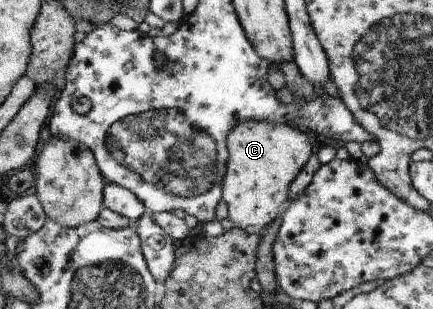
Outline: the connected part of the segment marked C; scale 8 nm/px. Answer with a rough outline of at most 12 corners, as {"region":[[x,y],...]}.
{"region":[[241,121],[222,199],[236,228],[278,218],[312,157],[300,127]]}

